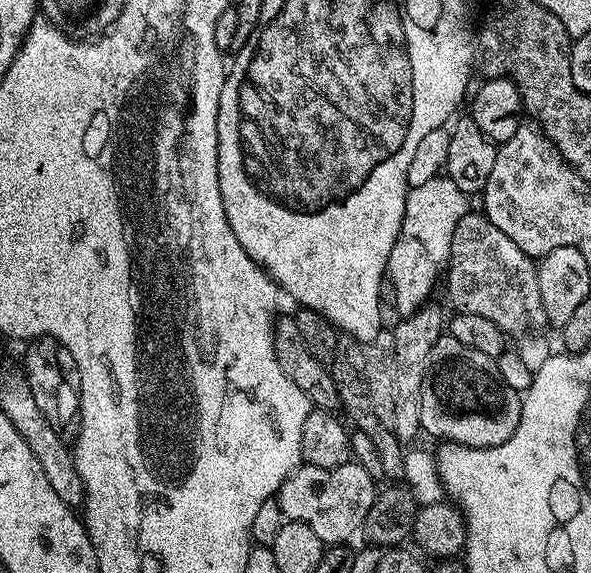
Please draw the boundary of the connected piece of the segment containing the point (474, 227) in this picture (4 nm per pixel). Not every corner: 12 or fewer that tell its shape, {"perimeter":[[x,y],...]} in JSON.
{"perimeter":[[481,212],[451,240],[453,310],[517,330],[541,314],[534,259]]}

